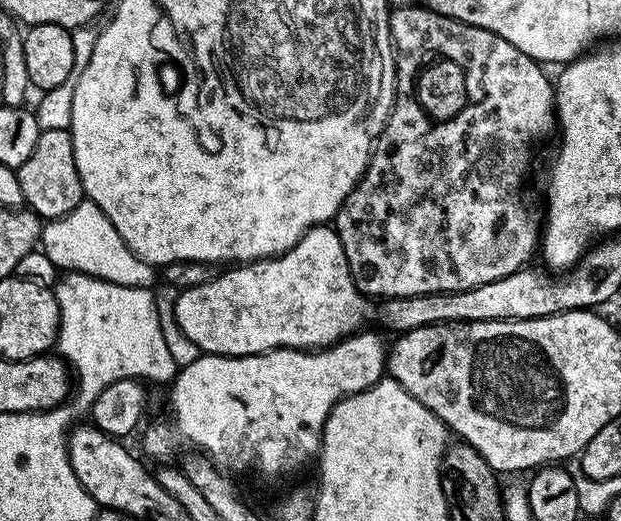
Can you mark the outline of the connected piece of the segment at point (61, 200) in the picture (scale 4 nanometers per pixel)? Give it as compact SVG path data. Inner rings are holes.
M70 130L40 131L33 153L25 160L25 165L21 165L17 170L24 204L34 211L40 220L59 219L73 209L77 209L79 203L84 202L83 182L77 173Z

